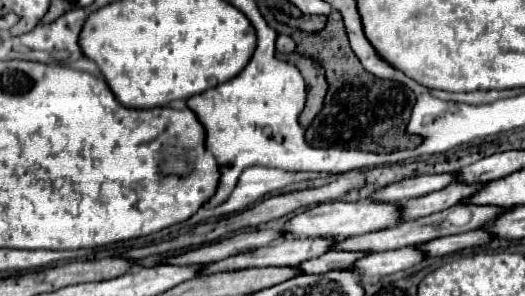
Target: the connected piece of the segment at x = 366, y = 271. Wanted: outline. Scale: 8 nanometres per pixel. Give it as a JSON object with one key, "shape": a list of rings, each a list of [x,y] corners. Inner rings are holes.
{"shape":[[[413,245],[413,247],[401,247],[397,251],[371,253],[363,259],[359,259],[353,267],[357,267],[363,277],[367,277],[367,275],[391,275],[397,271],[411,269],[413,265],[421,263],[423,259],[425,259],[425,253],[417,245]]]}

